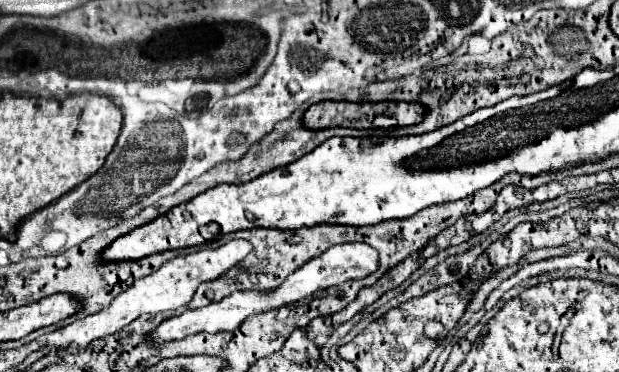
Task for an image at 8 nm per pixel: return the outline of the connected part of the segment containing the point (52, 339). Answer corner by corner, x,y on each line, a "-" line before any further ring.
232,240
220,248
208,248
208,250
198,250
198,252
192,252
192,254
186,254
184,260
170,260
170,262
164,262
162,268
158,268
156,272
136,280
132,286
128,286
124,292
120,292
104,310
88,316
88,318
82,318
82,320
74,320
72,324
64,326
64,328
58,328
50,334
44,334
40,336
36,342
34,342
34,348
40,350
44,346
54,346
54,348
66,348
70,344
78,344
80,348
86,348
92,340
96,338
106,338
118,330
122,330
124,326
128,326
130,322
134,322
140,314
158,314
158,312
164,312
164,310
176,310
180,306
186,306
196,288
202,284
202,282
210,282
210,280
216,280
220,278
222,274
226,274
232,266
240,264
248,254
252,252
252,244
246,242
246,240

